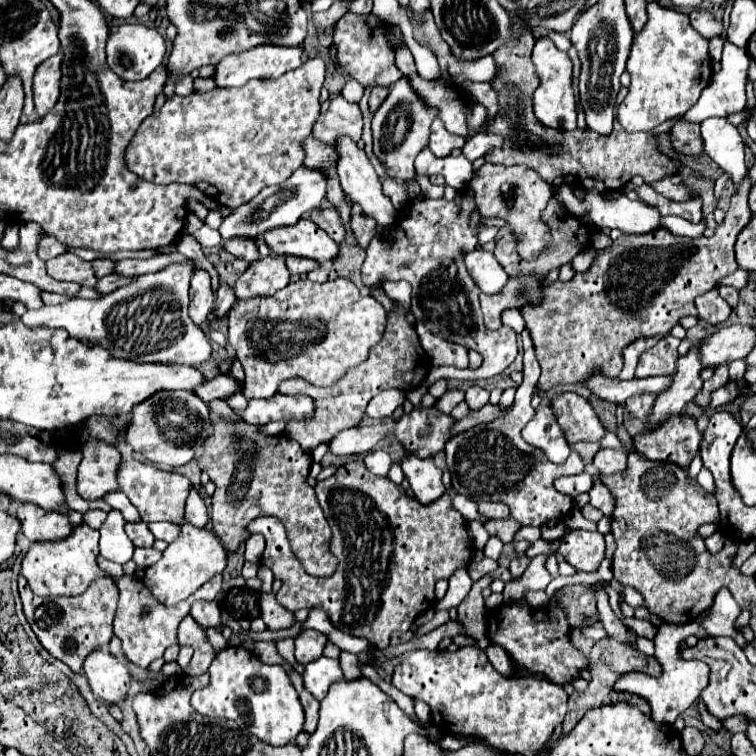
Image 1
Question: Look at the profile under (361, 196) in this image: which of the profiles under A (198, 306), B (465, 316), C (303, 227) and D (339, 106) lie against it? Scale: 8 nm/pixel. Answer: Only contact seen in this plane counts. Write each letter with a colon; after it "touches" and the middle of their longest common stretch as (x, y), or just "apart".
A: apart
B: touches (396, 219)
C: apart
D: touches (346, 135)

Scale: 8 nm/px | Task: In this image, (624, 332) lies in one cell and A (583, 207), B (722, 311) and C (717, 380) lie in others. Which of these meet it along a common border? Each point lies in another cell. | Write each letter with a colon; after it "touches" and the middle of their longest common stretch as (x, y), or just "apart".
A: touches (640, 233)
B: touches (705, 292)
C: apart

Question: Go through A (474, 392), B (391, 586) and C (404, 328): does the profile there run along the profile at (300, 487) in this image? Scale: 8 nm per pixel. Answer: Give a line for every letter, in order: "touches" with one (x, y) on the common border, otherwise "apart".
A: apart
B: touches (290, 545)
C: touches (297, 442)

